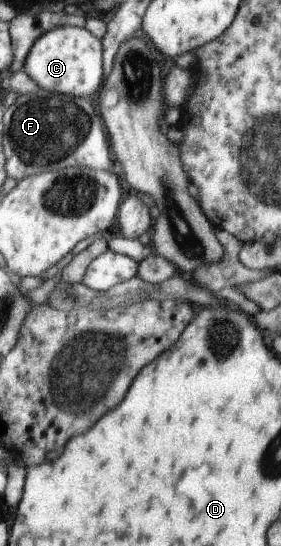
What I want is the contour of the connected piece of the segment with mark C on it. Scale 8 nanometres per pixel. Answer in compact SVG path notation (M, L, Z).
M60 26L38 37L32 51L24 61L23 71L31 77L44 91L89 98L94 95L102 81L103 70L102 42L86 28L77 26Z

